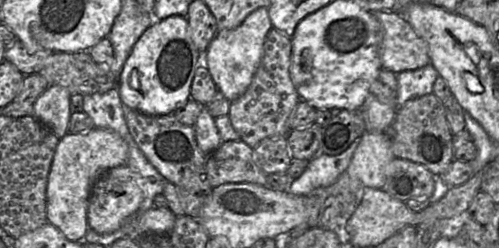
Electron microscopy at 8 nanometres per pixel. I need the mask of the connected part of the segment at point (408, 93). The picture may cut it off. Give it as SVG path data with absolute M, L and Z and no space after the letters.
M431 63L416 70L397 73L396 107L403 106L408 100L433 93L433 85L438 76Z

